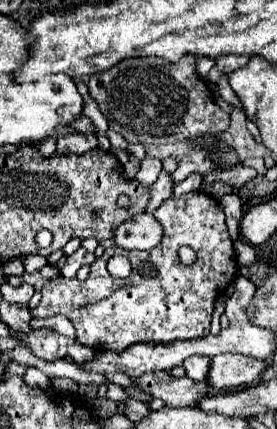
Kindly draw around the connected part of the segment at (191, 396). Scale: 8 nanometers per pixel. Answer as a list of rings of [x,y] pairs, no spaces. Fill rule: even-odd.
[[[167,371],[145,373],[133,379],[133,383],[151,397],[161,399],[167,407],[195,407],[195,403],[203,399],[205,391],[209,389],[205,387],[205,383],[195,383],[189,377],[177,379],[171,377]]]

